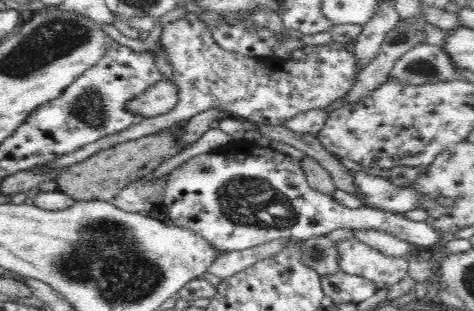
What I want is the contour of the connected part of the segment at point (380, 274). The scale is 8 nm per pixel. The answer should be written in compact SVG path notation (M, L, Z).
M356 238L336 241L336 248L340 250L339 269L372 281L378 289L396 285L408 275L407 259L388 257Z

